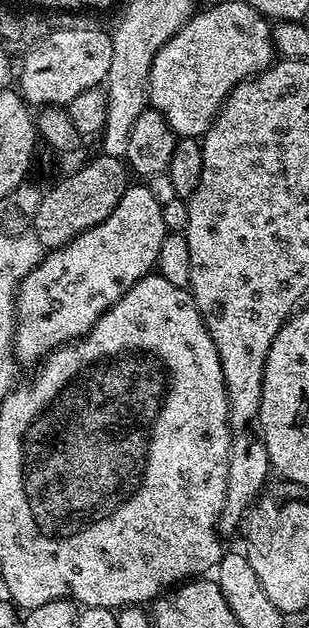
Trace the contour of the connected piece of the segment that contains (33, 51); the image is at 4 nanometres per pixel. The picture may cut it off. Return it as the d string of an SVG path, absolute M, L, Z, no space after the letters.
M57 27L23 53L18 64L18 91L32 106L67 106L82 90L99 88L107 81L111 61L112 38L107 31Z

